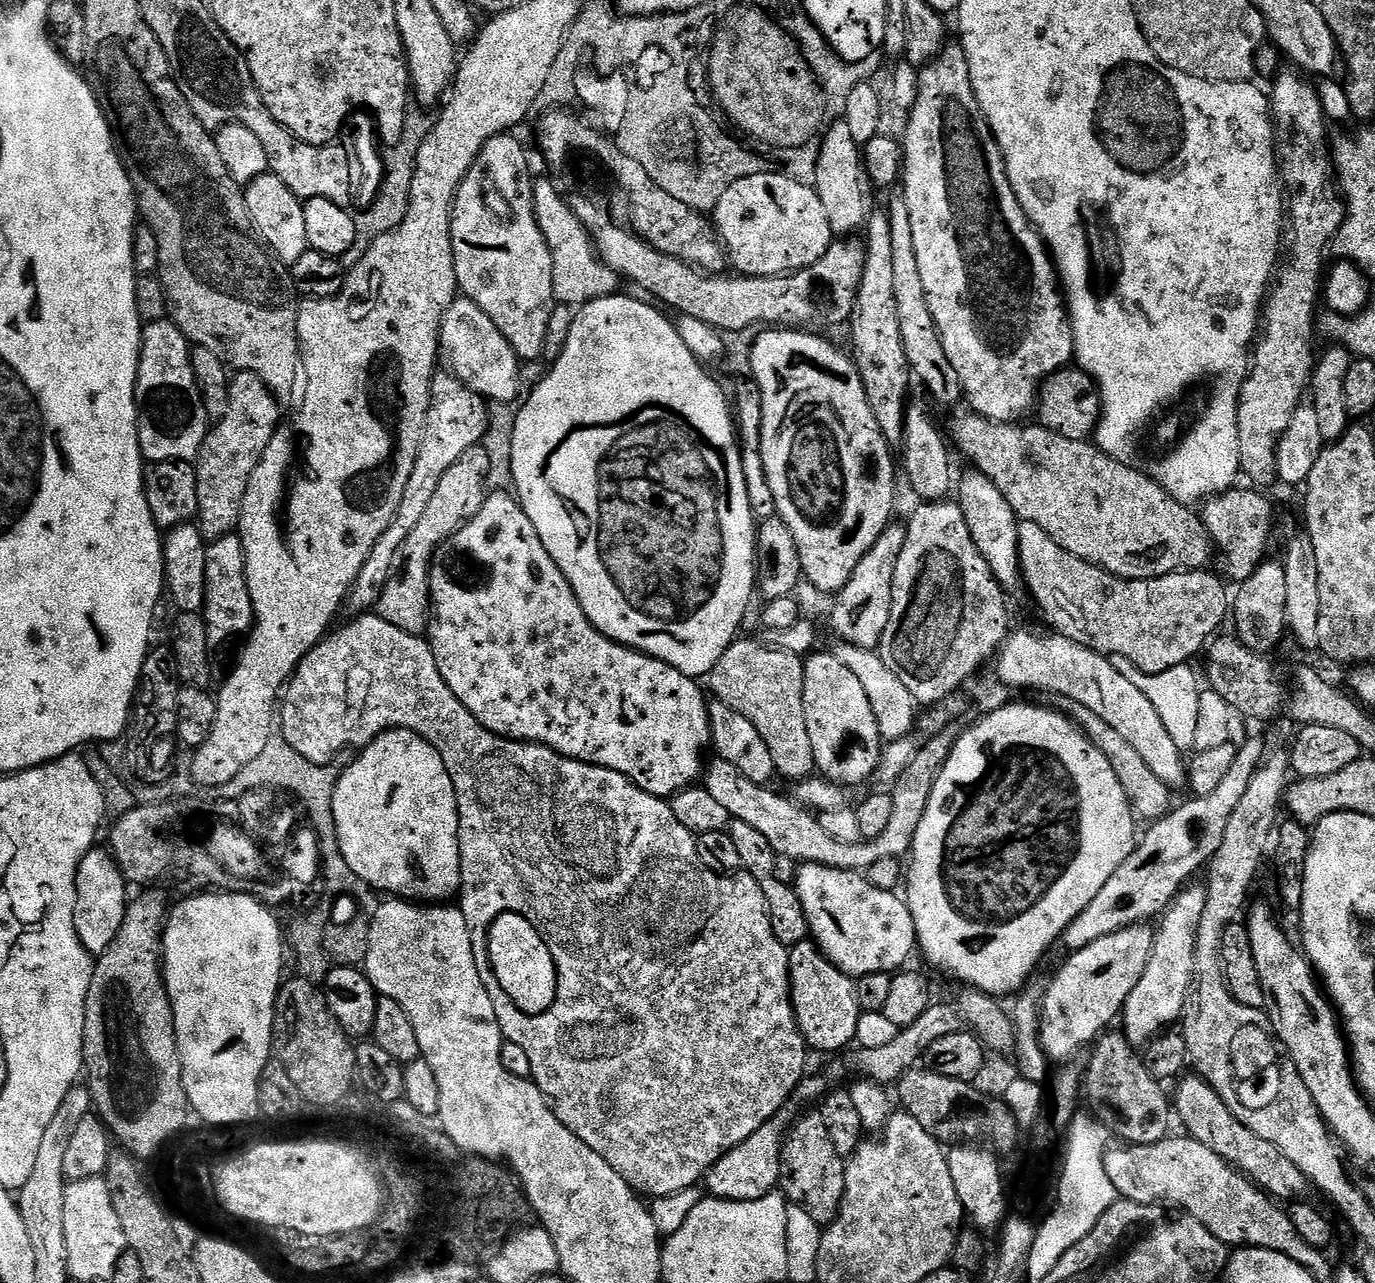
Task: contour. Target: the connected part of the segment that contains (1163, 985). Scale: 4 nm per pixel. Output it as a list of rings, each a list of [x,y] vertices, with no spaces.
[[[1196,883],[1181,888],[1159,917],[1160,928],[1155,929],[1156,941],[1150,962],[1146,962],[1146,970],[1142,978],[1138,978],[1138,986],[1130,990],[1130,998],[1126,998],[1124,1003],[1122,1031],[1133,1046],[1147,1046],[1155,1036],[1183,1017],[1194,970],[1198,922],[1202,922],[1202,910],[1206,906],[1206,887],[1203,883]]]

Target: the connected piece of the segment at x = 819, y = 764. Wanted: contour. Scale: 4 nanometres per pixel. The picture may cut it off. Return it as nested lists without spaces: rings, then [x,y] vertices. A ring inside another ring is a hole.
[[[816,650],[804,660],[804,689],[802,690],[802,702],[806,710],[806,730],[810,733],[810,750],[814,754],[814,768],[823,779],[830,780],[834,784],[849,786],[848,784],[860,784],[863,780],[868,780],[879,769],[880,757],[882,755],[882,741],[880,731],[878,730],[878,720],[874,718],[874,710],[870,707],[870,698],[866,698],[866,690],[862,687],[862,682],[831,651],[820,652]]]

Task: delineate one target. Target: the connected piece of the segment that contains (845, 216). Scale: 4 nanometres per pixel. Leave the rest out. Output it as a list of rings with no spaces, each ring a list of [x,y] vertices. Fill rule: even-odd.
[[[845,122],[832,124],[820,142],[814,187],[818,198],[822,198],[826,218],[830,218],[830,230],[837,237],[847,237],[844,236],[847,232],[852,232],[859,224],[861,227],[865,223],[863,183],[865,184],[862,179],[861,145],[856,144],[853,135],[850,134],[850,127]]]

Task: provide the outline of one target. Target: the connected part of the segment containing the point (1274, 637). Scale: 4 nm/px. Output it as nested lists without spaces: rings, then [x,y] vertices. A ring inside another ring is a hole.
[[[1265,559],[1250,574],[1250,578],[1239,581],[1237,588],[1240,589],[1234,592],[1230,600],[1230,624],[1236,627],[1234,629],[1236,639],[1244,643],[1251,652],[1271,653],[1271,648],[1278,647],[1280,639],[1286,636],[1288,627],[1288,619],[1286,618],[1286,576],[1283,563],[1279,559]]]

